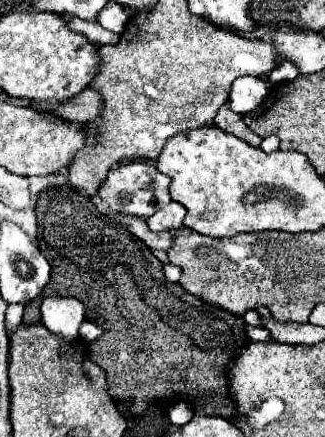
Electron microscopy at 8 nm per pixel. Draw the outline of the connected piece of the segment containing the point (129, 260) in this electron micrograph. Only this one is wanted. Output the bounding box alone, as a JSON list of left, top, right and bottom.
[23,185,249,419]

